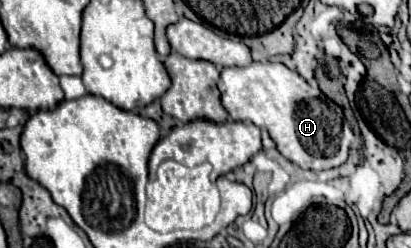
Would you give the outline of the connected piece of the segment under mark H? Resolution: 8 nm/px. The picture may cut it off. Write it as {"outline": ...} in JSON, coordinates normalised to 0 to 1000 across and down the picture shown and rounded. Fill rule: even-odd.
{"outline":[[[625,254],[601,270],[543,270],[528,335],[538,367],[538,415],[577,488],[611,488],[625,512],[645,512],[693,641],[737,681],[796,681],[825,649],[825,585],[835,528],[835,448],[805,399],[796,399],[771,351],[757,351],[723,286],[698,278],[684,254]],[[645,415],[645,464],[630,423]]]}

